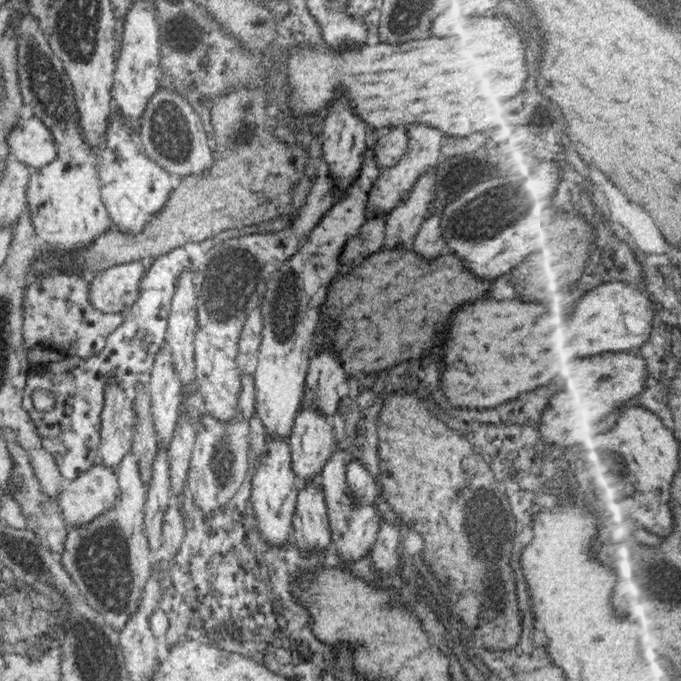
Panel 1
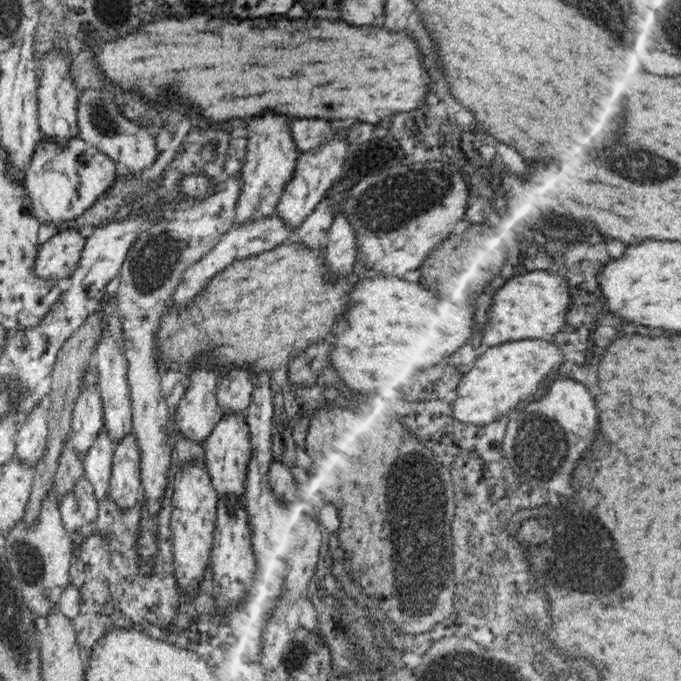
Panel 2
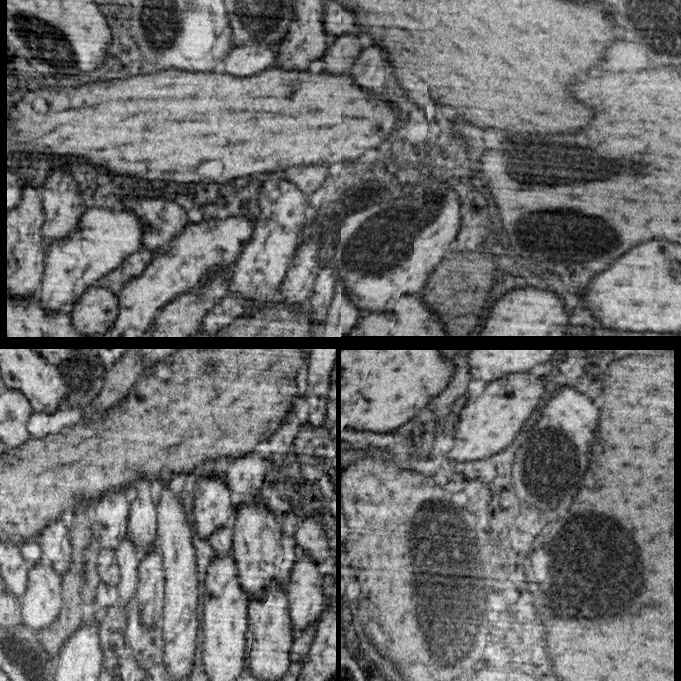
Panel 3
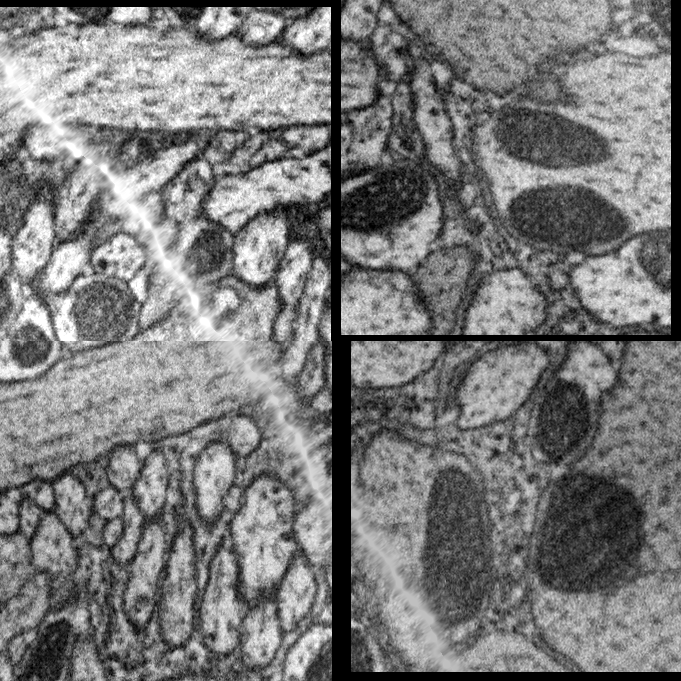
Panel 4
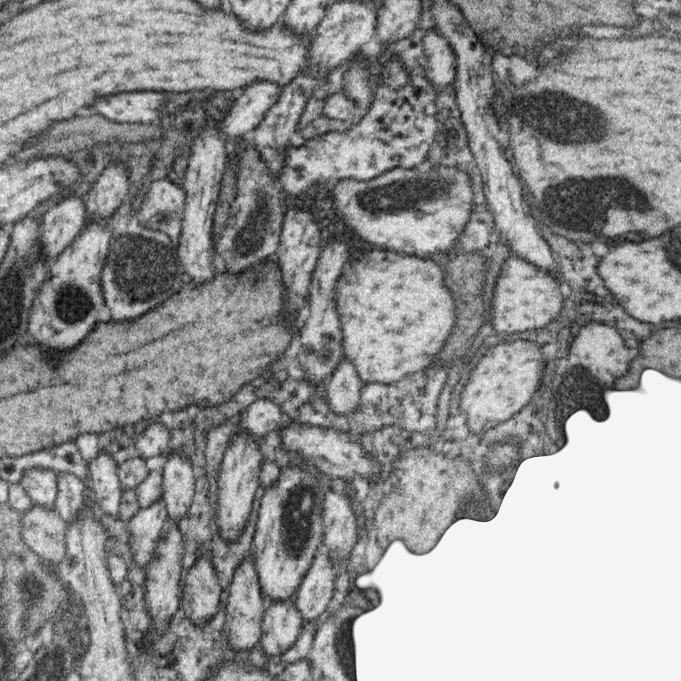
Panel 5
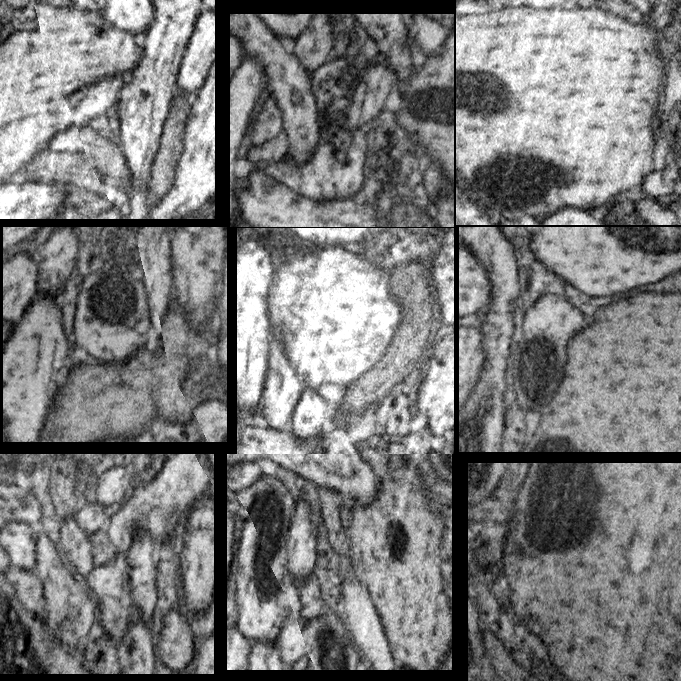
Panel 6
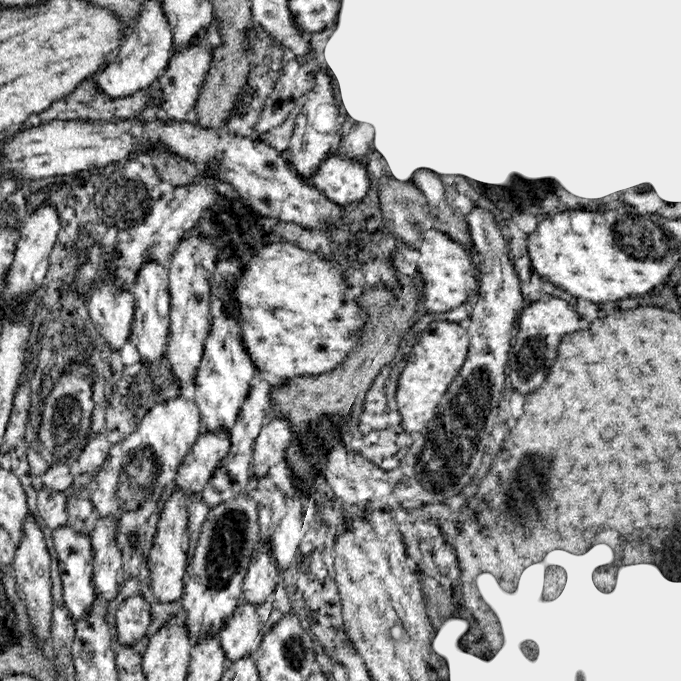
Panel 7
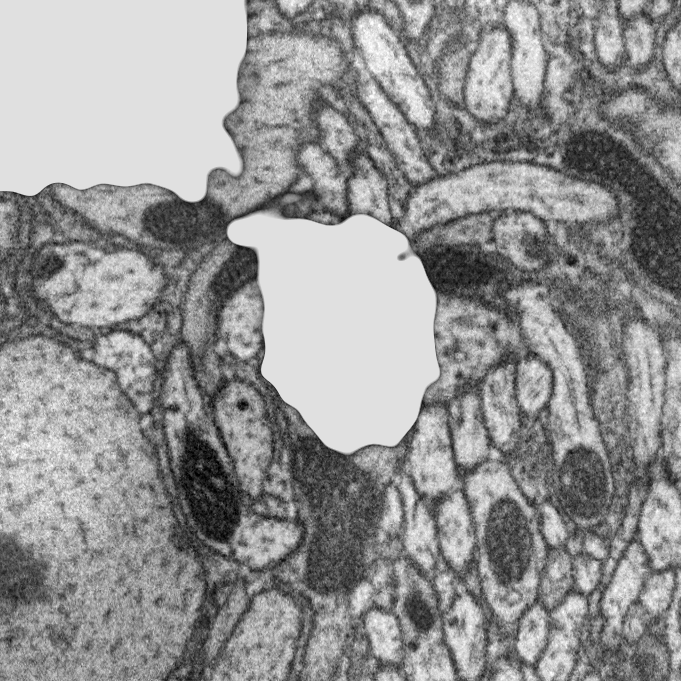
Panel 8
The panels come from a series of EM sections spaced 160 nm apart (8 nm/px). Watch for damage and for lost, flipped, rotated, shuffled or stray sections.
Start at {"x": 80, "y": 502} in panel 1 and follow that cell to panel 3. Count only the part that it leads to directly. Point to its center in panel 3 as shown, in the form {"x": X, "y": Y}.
{"x": 41, "y": 603}

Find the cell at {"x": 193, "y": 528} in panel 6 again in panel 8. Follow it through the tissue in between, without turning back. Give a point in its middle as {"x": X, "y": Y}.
{"x": 464, "y": 627}

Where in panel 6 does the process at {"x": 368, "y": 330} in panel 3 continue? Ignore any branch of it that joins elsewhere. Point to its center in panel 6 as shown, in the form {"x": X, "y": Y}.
{"x": 335, "y": 313}

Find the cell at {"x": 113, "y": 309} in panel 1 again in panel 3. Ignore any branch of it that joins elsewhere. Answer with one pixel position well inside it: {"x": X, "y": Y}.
{"x": 94, "y": 314}

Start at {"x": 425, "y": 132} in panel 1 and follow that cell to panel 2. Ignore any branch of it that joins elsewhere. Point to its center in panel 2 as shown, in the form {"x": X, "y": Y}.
{"x": 316, "y": 170}

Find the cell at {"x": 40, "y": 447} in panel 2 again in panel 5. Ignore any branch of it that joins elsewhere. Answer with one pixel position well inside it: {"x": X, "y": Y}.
{"x": 106, "y": 488}

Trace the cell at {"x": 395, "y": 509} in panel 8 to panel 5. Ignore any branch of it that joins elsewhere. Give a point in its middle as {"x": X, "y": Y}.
{"x": 344, "y": 389}

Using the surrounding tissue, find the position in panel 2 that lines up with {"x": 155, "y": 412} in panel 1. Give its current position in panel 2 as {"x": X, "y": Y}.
{"x": 77, "y": 387}

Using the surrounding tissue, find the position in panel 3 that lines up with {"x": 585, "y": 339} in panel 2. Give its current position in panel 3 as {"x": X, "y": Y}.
{"x": 593, "y": 362}

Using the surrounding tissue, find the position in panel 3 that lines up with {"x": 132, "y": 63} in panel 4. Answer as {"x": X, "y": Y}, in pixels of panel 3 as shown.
{"x": 111, "y": 120}

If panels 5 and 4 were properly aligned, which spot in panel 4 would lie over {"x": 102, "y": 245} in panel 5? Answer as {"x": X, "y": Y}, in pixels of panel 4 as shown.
{"x": 64, "y": 294}

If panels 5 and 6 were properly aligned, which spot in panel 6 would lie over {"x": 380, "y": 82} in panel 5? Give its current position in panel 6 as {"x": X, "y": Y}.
{"x": 318, "y": 93}

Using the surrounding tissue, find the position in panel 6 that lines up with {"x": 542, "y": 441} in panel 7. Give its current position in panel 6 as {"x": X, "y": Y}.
{"x": 556, "y": 437}

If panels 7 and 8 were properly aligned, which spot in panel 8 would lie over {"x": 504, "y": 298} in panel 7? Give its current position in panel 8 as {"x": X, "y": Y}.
{"x": 166, "y": 339}

